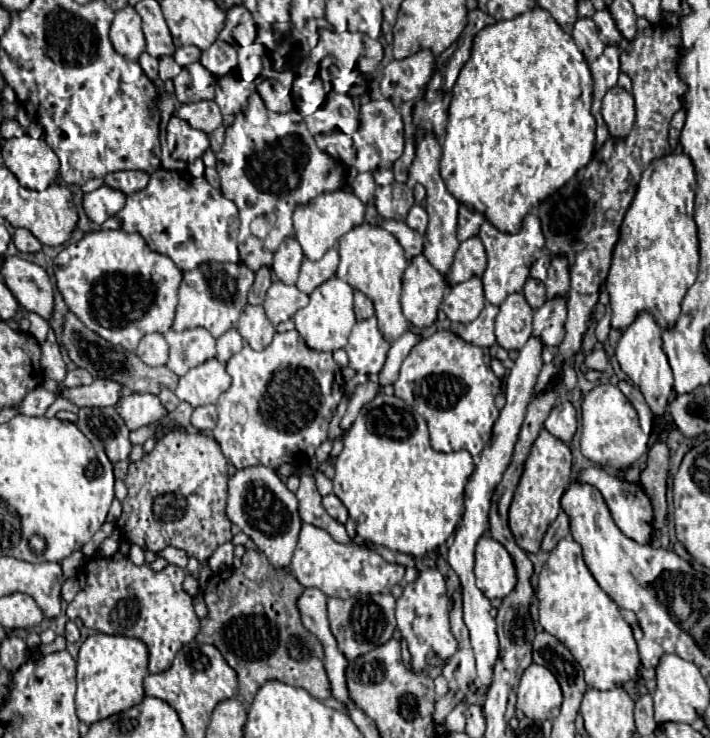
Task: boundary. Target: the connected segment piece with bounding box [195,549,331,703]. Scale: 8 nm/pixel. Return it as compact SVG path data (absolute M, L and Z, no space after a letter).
M253 549L245 551L239 569L213 573L209 577L205 589L205 605L209 613L201 619L201 629L195 639L199 643L215 645L225 661L237 671L239 695L245 703L251 703L257 687L269 679L301 687L319 701L331 697L321 641L303 627L297 611L297 599L303 591L305 587L297 583L287 567L275 569L269 559L265 559L265 553Z

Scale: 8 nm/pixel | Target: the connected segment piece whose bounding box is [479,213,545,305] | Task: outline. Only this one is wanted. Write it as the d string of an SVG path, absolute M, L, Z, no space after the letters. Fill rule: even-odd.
M529 213L525 219L523 219L523 227L519 233L503 233L499 231L497 227L493 227L489 221L485 221L479 229L479 239L483 241L485 245L485 251L487 251L487 259L489 259L489 265L487 265L487 271L485 275L481 277L483 281L483 287L485 287L485 299L493 305L501 305L503 299L511 293L519 293L529 277L529 269L531 265L535 263L535 255L543 249L545 245L545 239L541 235L541 223L537 219L537 215Z

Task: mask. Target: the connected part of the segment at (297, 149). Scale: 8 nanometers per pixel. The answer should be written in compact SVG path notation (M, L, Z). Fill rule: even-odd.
M259 93L249 97L245 113L241 113L237 121L227 127L225 143L217 153L217 173L223 195L239 209L239 257L251 271L257 271L259 267L271 267L273 253L277 251L279 243L293 235L291 215L297 205L307 203L325 191L341 189L345 179L345 167L327 153L319 151L313 135L305 127L303 117L297 111L267 111ZM297 153L307 153L307 167L305 155ZM261 215L275 215L271 231L265 239L255 237L249 229L251 221Z

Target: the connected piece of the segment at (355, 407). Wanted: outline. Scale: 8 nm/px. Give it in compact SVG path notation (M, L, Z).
M369 381L369 383L357 387L355 395L353 395L351 401L349 401L347 413L345 413L343 421L341 421L341 435L345 435L345 433L349 431L349 427L353 425L353 419L357 417L359 409L361 409L365 403L369 403L377 393L381 393L381 385L379 385L379 383L371 383L371 381Z

